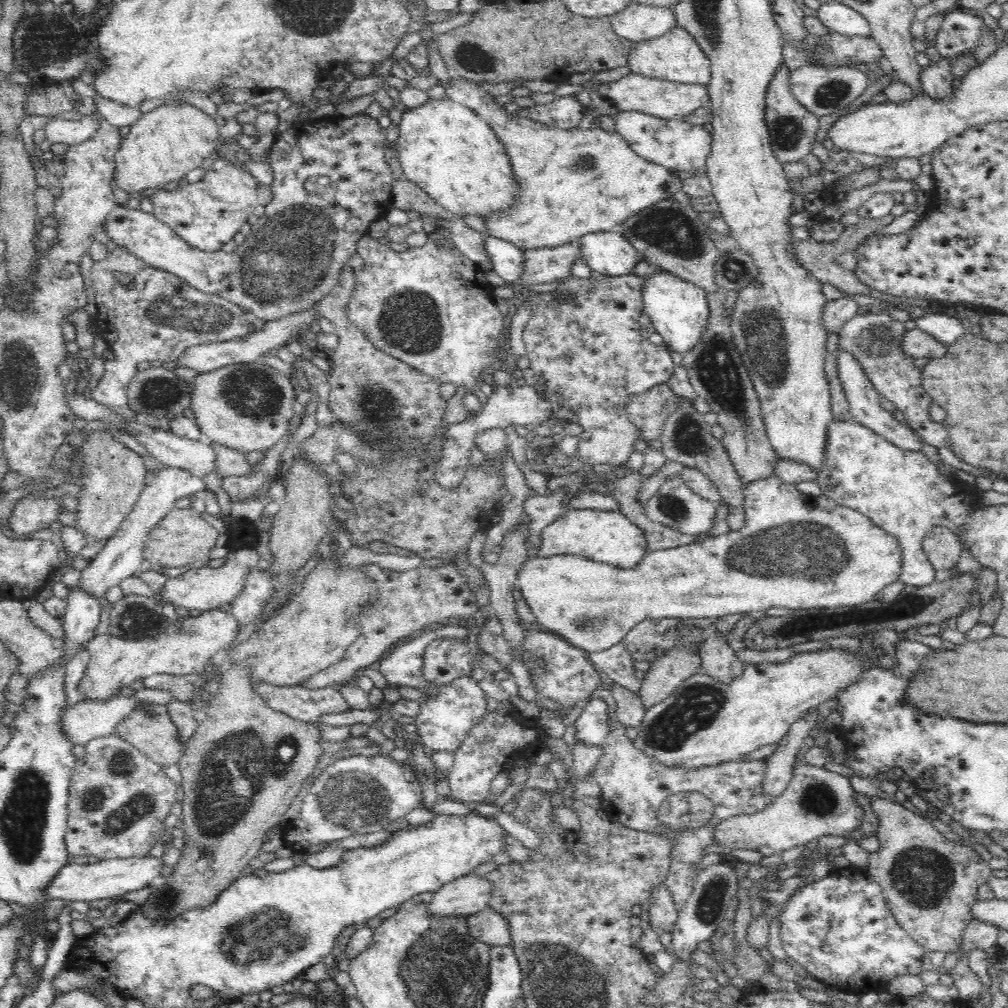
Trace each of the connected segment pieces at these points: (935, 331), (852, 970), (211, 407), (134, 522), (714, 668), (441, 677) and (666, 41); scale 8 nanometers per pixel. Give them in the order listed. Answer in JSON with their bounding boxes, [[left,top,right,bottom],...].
[[915,312,965,345],[778,867,927,993],[189,360,296,455],[69,467,206,600],[699,631,746,685],[424,641,474,682],[628,24,712,87]]

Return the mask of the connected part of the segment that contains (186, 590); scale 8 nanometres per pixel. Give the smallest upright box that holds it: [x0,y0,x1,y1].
[153,545,259,611]

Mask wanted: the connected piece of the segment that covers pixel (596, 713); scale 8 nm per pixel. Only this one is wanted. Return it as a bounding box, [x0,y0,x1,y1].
[575,696,612,746]

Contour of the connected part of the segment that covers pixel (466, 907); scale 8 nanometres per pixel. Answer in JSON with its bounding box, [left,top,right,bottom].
[427,874,489,918]

